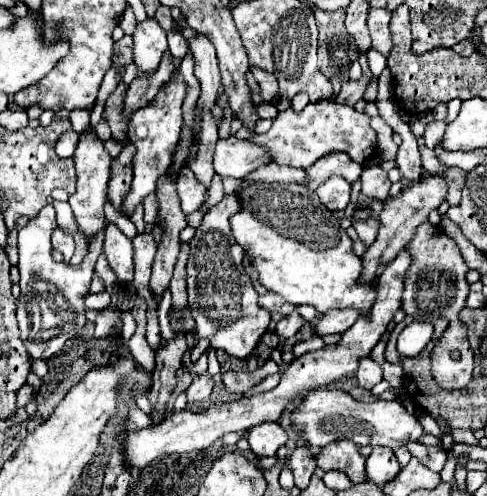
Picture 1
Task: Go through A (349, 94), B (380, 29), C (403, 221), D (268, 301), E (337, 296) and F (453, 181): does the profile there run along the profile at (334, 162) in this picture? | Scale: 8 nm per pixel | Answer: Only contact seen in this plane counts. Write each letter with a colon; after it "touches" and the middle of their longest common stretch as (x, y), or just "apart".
A: apart
B: apart
C: apart
D: apart
E: touches (310, 187)
F: apart

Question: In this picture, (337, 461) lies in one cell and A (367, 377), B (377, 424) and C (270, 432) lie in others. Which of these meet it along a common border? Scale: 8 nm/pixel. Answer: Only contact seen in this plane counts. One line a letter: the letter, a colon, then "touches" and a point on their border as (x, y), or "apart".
A: apart
B: touches (348, 439)
C: apart

